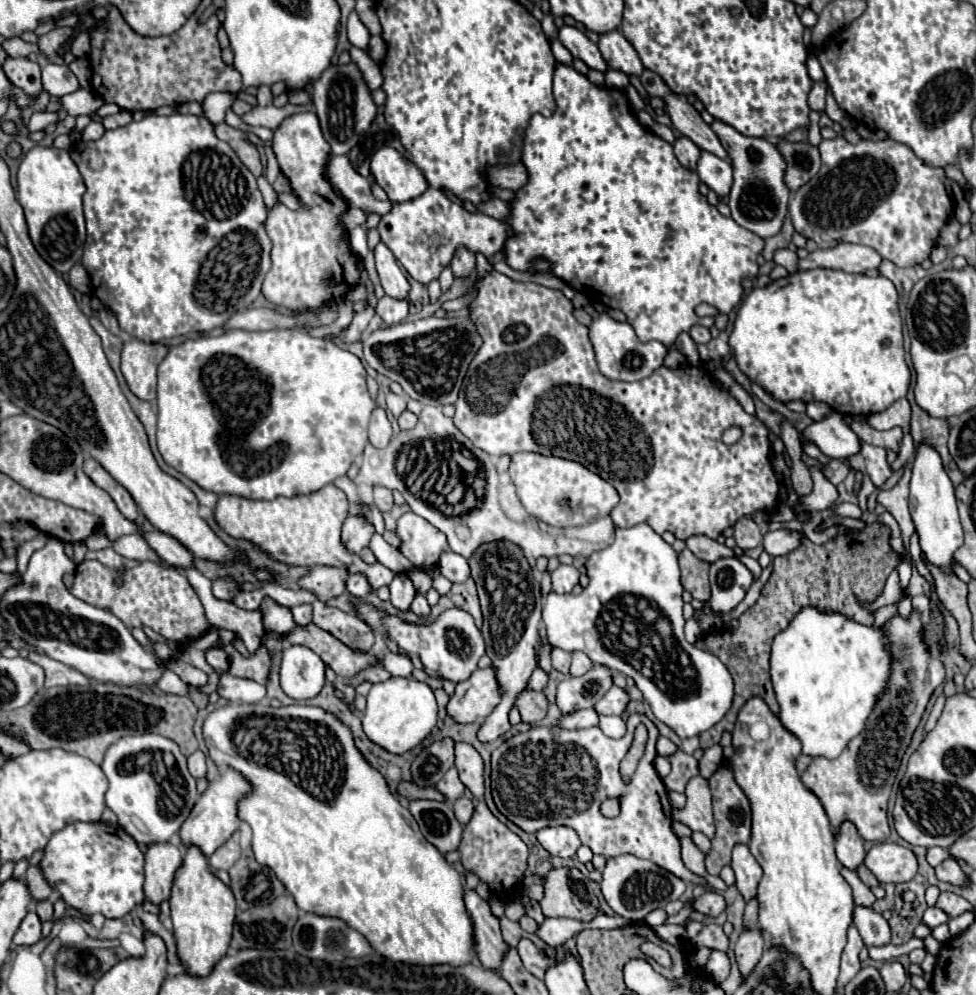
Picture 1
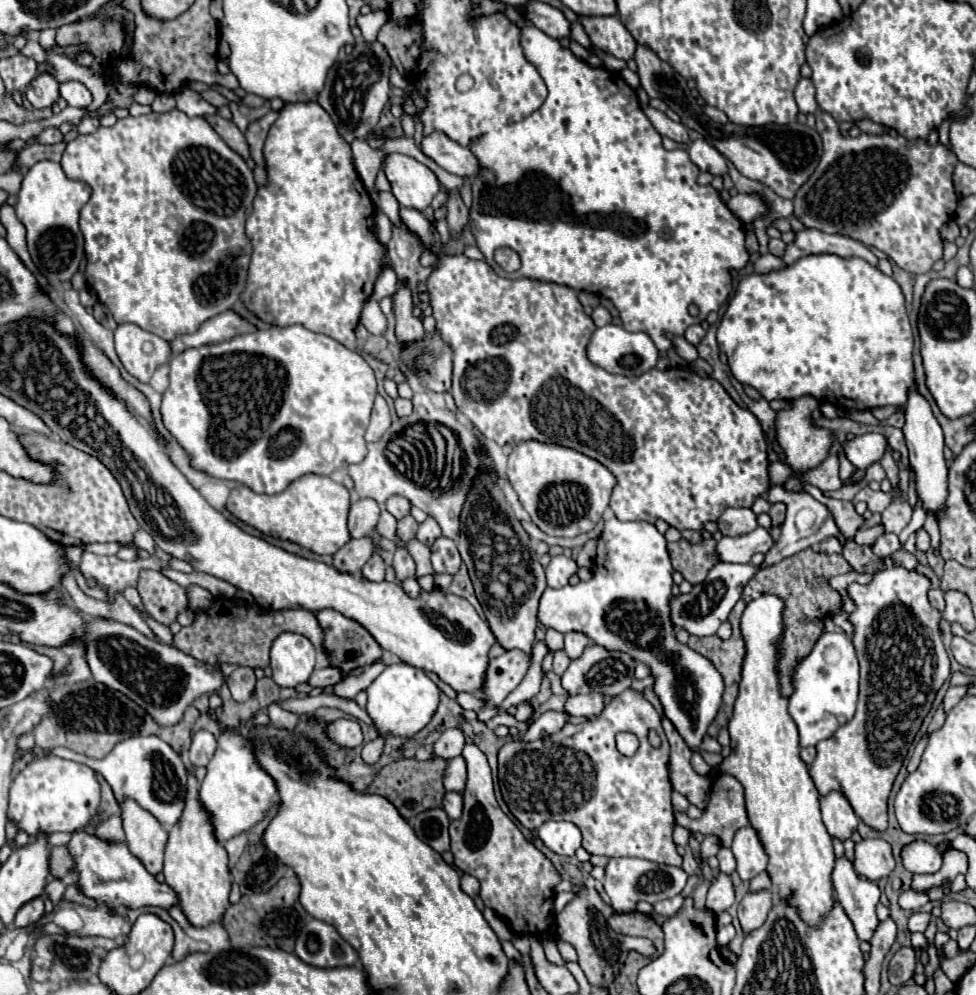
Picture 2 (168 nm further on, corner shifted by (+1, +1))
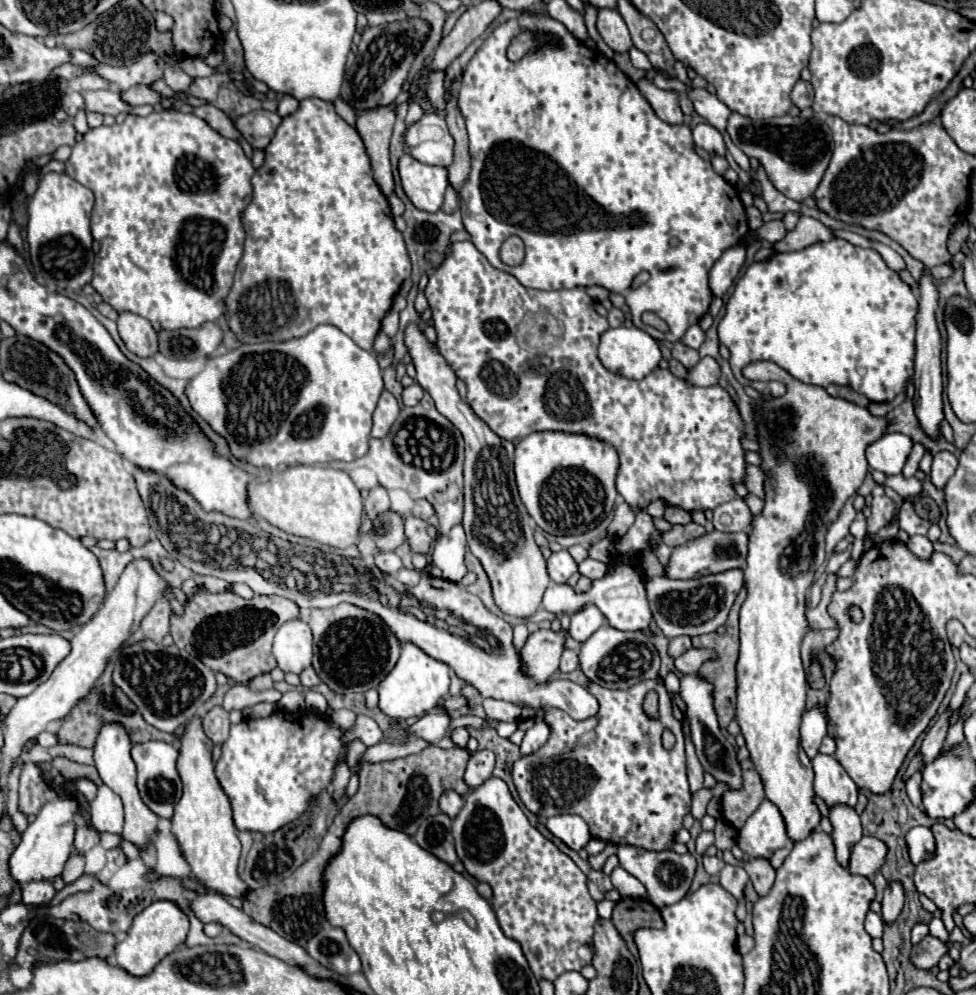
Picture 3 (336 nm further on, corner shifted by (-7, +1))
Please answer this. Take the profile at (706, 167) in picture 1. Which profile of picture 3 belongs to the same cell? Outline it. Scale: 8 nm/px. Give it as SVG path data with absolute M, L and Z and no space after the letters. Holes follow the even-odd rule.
M698 124L692 130L694 136L694 144L702 150L706 150L710 156L724 156L726 154L726 146L722 140L722 134L710 126L710 124Z

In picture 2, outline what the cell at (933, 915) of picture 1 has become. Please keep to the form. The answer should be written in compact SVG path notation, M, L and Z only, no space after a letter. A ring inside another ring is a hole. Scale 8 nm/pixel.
M914 912L912 916L910 916L910 920L908 920L908 930L910 932L924 932L926 930L926 926L928 926L928 922L930 922L930 914L924 914L924 912Z

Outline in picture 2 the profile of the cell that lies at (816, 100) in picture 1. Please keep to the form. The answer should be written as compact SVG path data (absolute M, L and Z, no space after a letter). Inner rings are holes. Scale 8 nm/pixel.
M800 78L800 82L794 88L794 100L796 100L800 112L804 112L804 114L814 114L816 112L818 104L816 104L814 92L816 92L816 88L812 86L812 80L810 78Z

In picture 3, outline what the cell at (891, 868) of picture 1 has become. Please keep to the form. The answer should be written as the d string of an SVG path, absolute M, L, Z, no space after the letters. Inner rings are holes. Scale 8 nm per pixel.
M862 836L862 840L852 848L848 870L852 874L872 876L884 866L886 854L888 854L888 846L884 846L884 842L872 836Z

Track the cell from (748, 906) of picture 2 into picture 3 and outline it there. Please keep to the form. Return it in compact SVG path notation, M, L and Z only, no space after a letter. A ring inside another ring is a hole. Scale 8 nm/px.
M748 860L744 864L744 868L746 868L758 896L764 898L764 894L768 894L768 890L772 890L772 886L774 886L776 870L770 866L768 860Z

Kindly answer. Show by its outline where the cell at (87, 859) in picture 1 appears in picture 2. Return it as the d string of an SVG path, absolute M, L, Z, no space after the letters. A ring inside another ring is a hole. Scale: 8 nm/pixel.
M74 832L68 848L76 860L74 870L80 874L78 884L82 892L94 900L100 900L114 912L122 908L140 908L140 906L162 906L162 908L178 906L176 892L166 882L160 884L148 870L144 870L142 862L136 856L132 856L126 844L108 844L98 840L96 836Z

